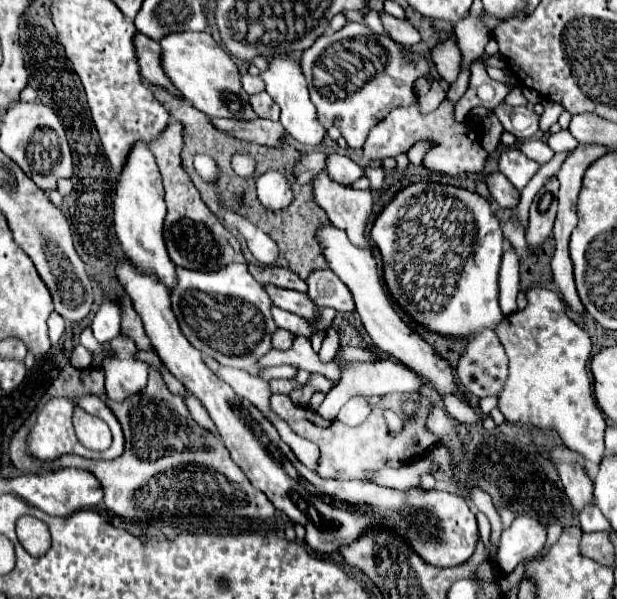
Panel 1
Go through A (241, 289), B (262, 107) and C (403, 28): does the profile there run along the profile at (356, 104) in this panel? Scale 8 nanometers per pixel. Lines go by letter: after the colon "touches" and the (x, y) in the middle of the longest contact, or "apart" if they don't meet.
A: apart
B: apart
C: touches (396, 42)

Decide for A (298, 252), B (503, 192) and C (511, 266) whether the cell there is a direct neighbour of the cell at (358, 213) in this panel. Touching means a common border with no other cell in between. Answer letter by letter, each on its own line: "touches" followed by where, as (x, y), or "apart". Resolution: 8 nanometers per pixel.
A: touches (319, 204)
B: apart
C: apart

